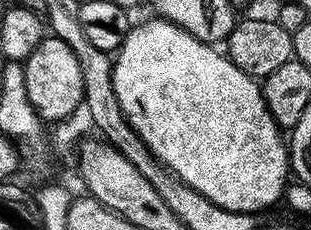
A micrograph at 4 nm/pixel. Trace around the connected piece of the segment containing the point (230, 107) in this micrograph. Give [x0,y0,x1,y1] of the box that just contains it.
[113,17,289,213]

